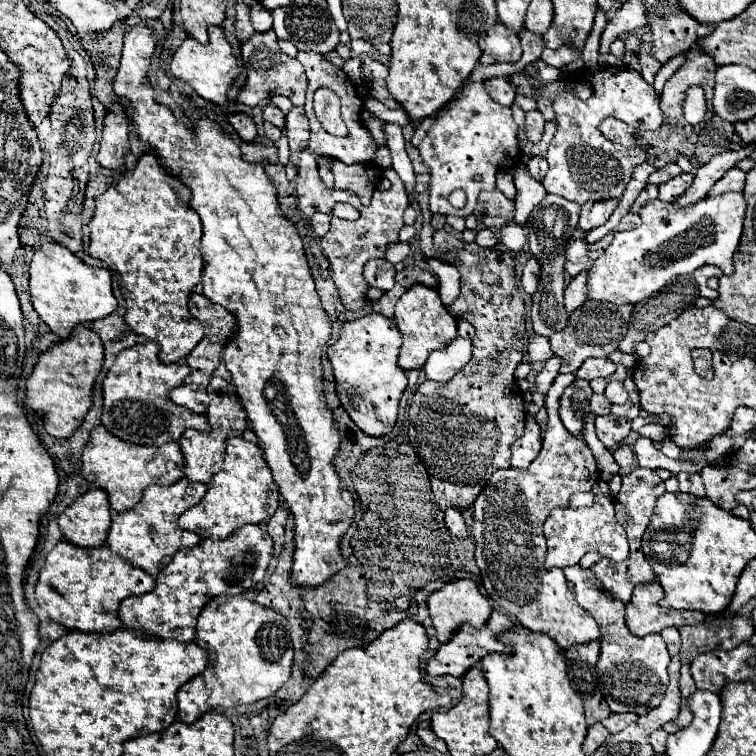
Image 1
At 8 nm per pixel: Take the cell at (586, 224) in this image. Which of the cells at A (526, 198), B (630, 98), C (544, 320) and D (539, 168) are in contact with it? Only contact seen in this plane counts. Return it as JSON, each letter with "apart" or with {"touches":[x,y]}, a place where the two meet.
{"A":"apart","B":{"touches":[600,200]},"C":{"touches":[579,215]},"D":"apart"}

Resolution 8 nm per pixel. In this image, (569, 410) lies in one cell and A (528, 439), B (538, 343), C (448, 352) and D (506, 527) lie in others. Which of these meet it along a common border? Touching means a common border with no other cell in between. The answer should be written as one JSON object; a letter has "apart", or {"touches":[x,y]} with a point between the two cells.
{"A":"apart","B":"apart","C":"apart","D":{"touches":[560,416]}}

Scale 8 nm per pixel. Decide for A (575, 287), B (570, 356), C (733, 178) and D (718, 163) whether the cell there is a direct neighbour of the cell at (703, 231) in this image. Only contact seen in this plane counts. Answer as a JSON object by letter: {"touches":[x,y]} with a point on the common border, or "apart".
{"A":{"touches":[585,286]},"B":{"touches":[608,302]},"C":{"touches":[723,193]},"D":{"touches":[689,205]}}

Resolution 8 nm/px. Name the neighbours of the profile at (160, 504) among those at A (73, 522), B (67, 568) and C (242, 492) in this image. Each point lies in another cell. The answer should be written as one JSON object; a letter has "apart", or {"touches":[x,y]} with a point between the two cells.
{"A":{"touches":[110,526]},"B":{"touches":[130,562]},"C":{"touches":[188,509]}}

